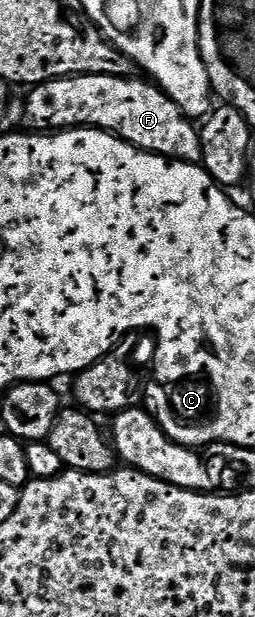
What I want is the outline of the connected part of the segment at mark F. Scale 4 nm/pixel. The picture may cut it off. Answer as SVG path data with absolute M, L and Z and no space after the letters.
M77 74L74 78L42 82L27 93L30 95L22 110L22 122L26 125L23 127L34 132L71 128L104 130L132 144L137 150L147 150L149 154L161 154L180 162L201 163L199 127L157 85L146 82L137 82L134 76L113 78L107 74Z

